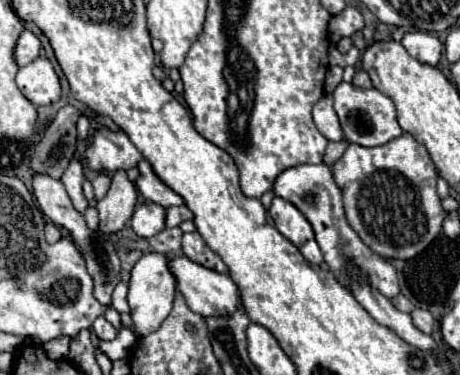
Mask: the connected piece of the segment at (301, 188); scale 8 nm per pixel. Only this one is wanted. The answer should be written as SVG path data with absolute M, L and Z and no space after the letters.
M299 164L299 166L291 166L287 170L283 170L275 184L273 190L277 196L289 200L291 204L295 204L305 218L311 222L313 232L315 232L315 240L325 256L325 262L329 264L331 272L337 276L337 280L345 286L351 284L351 278L345 274L343 266L347 262L347 258L353 258L357 264L361 264L365 268L365 272L369 274L371 284L387 298L397 296L399 294L399 284L397 284L397 274L395 268L391 266L389 260L373 254L363 242L361 238L355 234L355 230L347 224L345 212L343 212L343 202L341 202L341 190L337 188L331 168L327 164Z

